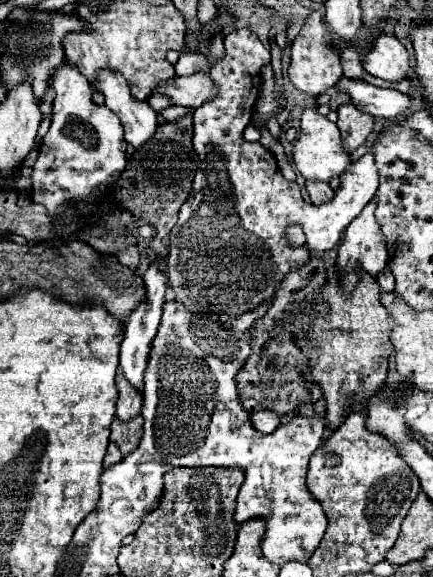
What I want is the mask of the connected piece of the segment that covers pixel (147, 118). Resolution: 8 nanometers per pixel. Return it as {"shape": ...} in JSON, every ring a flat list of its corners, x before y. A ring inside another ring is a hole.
{"shape":[[102,70,102,74,98,74,98,82,94,82,94,90,104,94,104,104,120,118,128,144,142,148,154,136,160,126,158,112,148,102,132,98,128,82,122,74]]}

